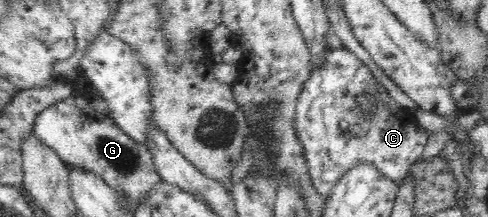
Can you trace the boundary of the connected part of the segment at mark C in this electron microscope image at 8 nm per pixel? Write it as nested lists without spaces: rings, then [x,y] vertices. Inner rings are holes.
[[[344,45],[337,50],[329,50],[322,63],[317,63],[312,56],[310,64],[310,77],[304,82],[298,96],[294,127],[298,139],[304,146],[306,165],[309,167],[309,176],[315,190],[326,198],[339,179],[350,168],[359,164],[372,164],[387,178],[397,182],[407,177],[411,166],[420,158],[428,138],[426,132],[415,126],[415,120],[411,120],[409,110],[403,110],[388,90],[372,75],[367,65]],[[363,93],[369,93],[373,97],[373,103],[378,107],[371,117],[356,102],[356,98]]]

